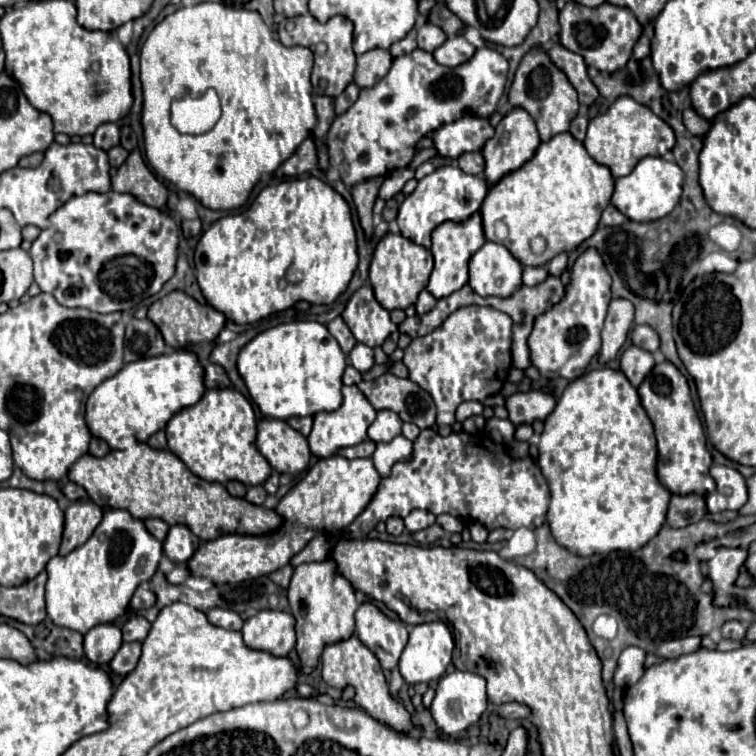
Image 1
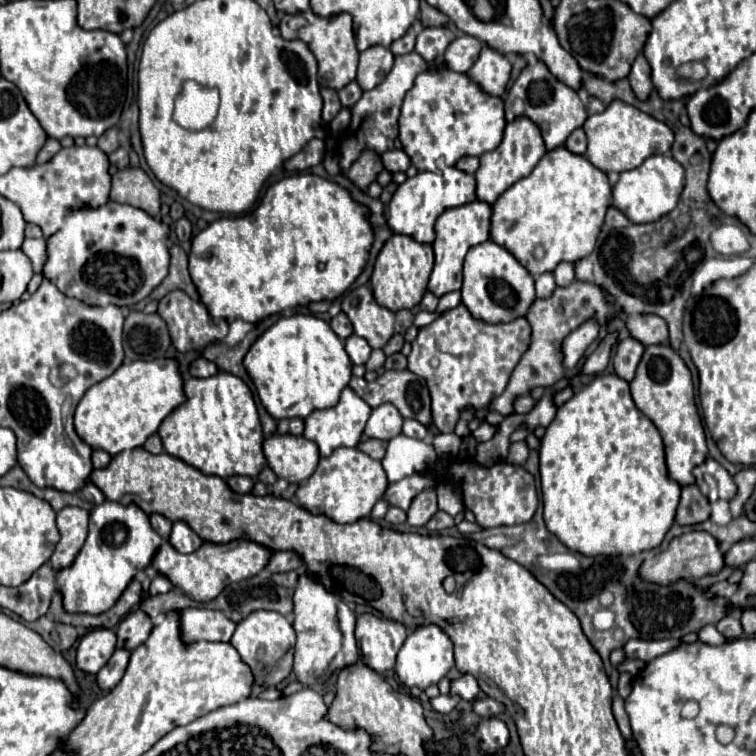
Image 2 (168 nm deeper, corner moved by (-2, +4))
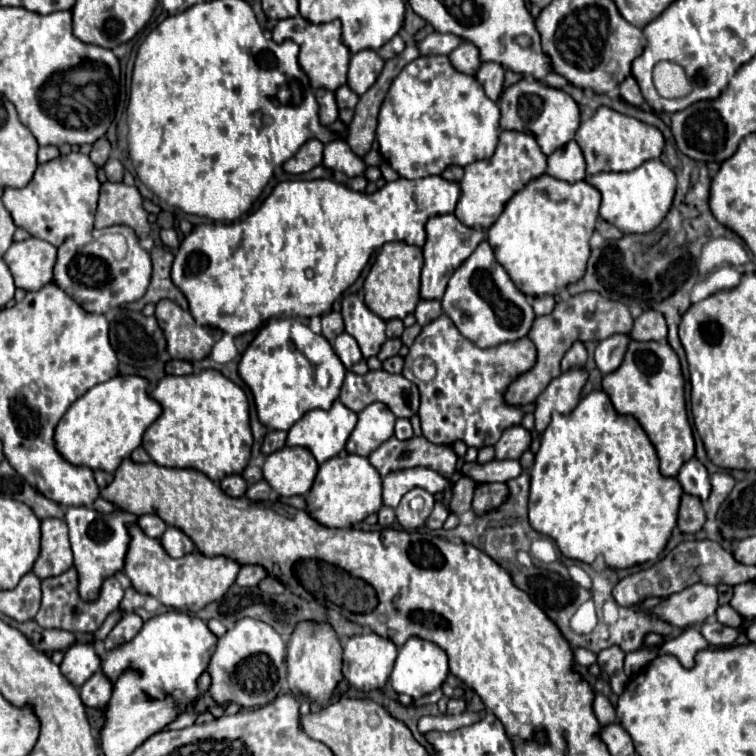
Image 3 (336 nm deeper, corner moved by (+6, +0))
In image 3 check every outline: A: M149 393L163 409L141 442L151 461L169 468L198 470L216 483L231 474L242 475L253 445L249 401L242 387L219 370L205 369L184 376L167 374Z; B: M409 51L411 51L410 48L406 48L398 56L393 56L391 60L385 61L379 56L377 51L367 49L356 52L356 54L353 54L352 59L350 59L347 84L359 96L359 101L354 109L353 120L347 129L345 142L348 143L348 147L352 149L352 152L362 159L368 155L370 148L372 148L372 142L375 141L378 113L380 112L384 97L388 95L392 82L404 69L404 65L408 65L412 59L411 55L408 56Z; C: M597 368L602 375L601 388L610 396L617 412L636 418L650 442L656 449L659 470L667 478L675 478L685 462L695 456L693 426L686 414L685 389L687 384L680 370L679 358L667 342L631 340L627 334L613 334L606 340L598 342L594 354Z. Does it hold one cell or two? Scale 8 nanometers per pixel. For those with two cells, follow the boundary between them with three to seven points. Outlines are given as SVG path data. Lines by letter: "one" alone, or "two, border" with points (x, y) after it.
A: one
B: two, border (385, 61), (375, 82), (359, 96)
C: two, border (630, 339), (621, 364), (614, 371), (604, 375)

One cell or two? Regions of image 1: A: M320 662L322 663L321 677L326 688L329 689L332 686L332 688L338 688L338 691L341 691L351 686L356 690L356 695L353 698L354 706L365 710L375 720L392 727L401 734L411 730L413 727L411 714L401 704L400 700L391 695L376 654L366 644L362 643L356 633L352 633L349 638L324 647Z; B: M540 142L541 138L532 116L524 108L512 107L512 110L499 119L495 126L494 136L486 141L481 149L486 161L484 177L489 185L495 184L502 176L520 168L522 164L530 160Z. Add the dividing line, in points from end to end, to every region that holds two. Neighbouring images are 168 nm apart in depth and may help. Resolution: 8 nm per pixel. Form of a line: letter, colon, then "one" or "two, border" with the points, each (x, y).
A: one
B: one

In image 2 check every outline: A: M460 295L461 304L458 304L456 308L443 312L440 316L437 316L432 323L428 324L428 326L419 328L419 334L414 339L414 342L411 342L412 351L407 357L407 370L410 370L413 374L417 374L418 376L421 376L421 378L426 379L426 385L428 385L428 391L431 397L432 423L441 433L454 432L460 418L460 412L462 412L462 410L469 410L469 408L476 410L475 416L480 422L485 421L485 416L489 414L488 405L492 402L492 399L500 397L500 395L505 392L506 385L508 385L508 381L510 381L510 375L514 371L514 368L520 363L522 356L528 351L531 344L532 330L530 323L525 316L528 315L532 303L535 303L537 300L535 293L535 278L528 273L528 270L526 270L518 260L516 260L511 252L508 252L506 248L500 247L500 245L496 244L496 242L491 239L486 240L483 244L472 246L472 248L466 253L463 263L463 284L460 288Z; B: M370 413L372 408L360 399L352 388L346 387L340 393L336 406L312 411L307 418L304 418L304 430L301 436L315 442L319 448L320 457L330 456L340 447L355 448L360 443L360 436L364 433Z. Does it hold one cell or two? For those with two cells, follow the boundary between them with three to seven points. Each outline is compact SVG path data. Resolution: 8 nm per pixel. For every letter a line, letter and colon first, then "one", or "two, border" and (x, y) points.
A: two, border (461, 304), (474, 318), (485, 323), (505, 323), (524, 317)
B: one

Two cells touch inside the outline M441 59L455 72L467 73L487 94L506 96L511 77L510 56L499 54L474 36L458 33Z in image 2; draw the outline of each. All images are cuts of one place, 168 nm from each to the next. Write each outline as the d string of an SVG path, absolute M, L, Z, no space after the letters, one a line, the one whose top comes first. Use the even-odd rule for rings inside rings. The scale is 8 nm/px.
M458 33L441 59L455 72L467 73L478 60L483 45L482 41L474 36Z
M484 44L478 60L468 70L467 76L470 76L487 94L504 97L511 77L510 72L510 56L499 54Z

